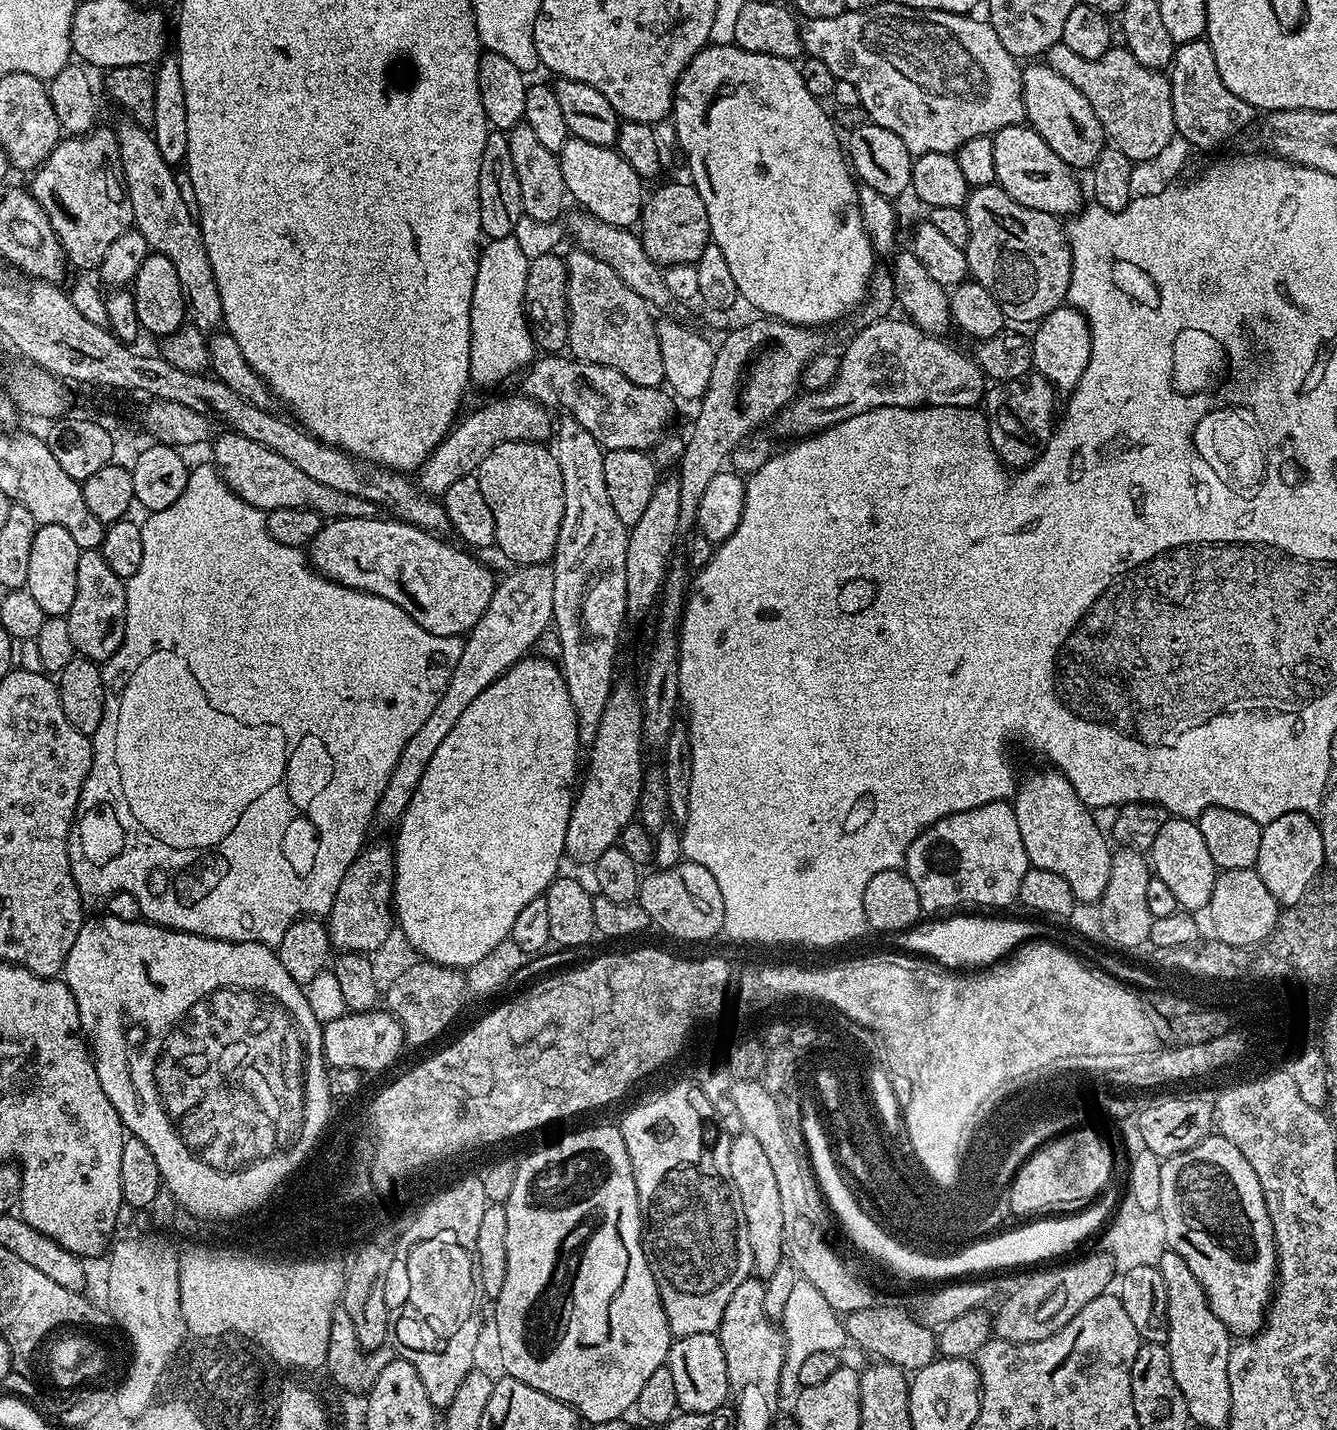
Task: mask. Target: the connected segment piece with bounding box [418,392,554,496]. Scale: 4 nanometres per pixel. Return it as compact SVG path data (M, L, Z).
M518 395L498 398L464 417L453 427L447 438L428 456L418 470L418 486L427 495L442 496L460 478L473 475L486 454L502 442L526 441L543 443L549 441L554 431L547 405L532 396Z

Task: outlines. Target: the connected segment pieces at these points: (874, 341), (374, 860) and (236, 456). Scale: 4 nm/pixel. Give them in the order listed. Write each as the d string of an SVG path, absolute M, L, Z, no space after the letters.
M885 318L876 320L870 326L859 329L855 334L856 337L849 342L844 348L844 353L839 353L838 359L840 365L836 371L836 377L830 381L822 390L817 392L804 392L797 395L796 399L788 405L787 409L780 413L774 421L774 427L781 432L782 435L788 436L791 432L800 432L796 434L815 434L825 428L832 428L838 422L842 422L846 418L854 418L854 414L862 414L866 410L874 410L875 408L885 408L886 406L898 406L899 408L970 408L975 409L977 405L983 401L986 395L986 377L981 370L979 364L971 355L966 356L959 352L956 348L951 348L950 345L936 334L923 332L919 326L912 323L907 318L899 318L900 320L892 320L893 318Z
M369 843L354 858L346 878L334 894L331 912L327 913L328 939L341 953L373 954L382 946L394 927L392 891L396 881L396 858L391 847Z
M231 430L215 437L213 463L232 490L244 501L263 512L278 508L309 508L325 519L342 517L372 517L377 515L378 506L368 499L331 489L314 478L307 477L286 458L253 439Z

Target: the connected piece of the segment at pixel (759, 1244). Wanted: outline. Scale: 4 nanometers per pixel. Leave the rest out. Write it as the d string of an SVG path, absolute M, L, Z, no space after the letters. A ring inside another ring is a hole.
M741 1131L739 1135L733 1138L732 1145L728 1148L726 1172L738 1197L742 1230L750 1238L755 1275L767 1278L774 1274L774 1270L778 1270L778 1266L786 1256L782 1230L782 1202L778 1195L776 1179L774 1179L774 1169L770 1166L770 1161L766 1159L766 1150L762 1150L762 1142L758 1142L758 1138L754 1138L746 1131Z

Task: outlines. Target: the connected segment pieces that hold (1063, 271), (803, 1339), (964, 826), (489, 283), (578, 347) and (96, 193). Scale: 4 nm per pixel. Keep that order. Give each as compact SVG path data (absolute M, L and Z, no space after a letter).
M997 183L971 189L968 194L968 201L965 202L963 210L966 214L966 222L970 224L970 238L968 239L968 245L963 250L968 259L968 270L971 279L977 280L982 287L990 290L994 302L998 302L998 306L1002 310L1005 321L1012 323L1013 320L1016 323L1013 325L1016 326L1024 326L1020 324L1029 324L1029 326L1032 326L1043 320L1046 314L1050 314L1055 308L1061 307L1067 301L1070 274L1072 273L1072 251L1068 246L1068 233L1065 225L1057 217L1051 216L1049 212L1034 210L1030 206L1022 206L1018 202L1014 202L1010 198L1010 194L1006 194L1006 190L1002 190Z
M797 1278L794 1287L790 1289L790 1294L786 1298L786 1310L782 1310L778 1324L784 1334L785 1358L780 1387L785 1393L792 1394L797 1391L798 1370L802 1370L802 1362L806 1362L806 1358L823 1352L843 1353L844 1344L849 1343L841 1313L836 1312L834 1306L830 1306L830 1302L822 1298L821 1292L803 1278Z
M999 800L998 802L990 802L986 806L978 806L974 810L966 810L965 812L955 812L946 818L942 818L938 822L934 822L930 827L919 832L914 838L914 842L910 842L908 853L904 859L903 871L910 878L910 882L914 882L914 890L918 890L918 902L920 903L921 913L928 914L928 912L940 912L936 914L944 914L948 911L947 908L954 908L950 910L964 910L967 904L981 904L981 909L996 910L992 908L1004 908L1007 904L1016 904L1020 887L1022 886L1022 878L1026 878L1029 870L1029 860L1026 854L1026 848L1022 844L1021 831L1018 830L1018 821L1015 818L1015 810L1013 805L1007 800Z
M515 235L488 240L480 249L478 274L470 310L471 383L500 384L507 376L523 373L537 359L528 316L524 313L526 270L529 253L524 253Z
M572 250L572 253L567 253L566 263L568 266L568 347L567 351L571 353L575 359L585 360L586 362L590 362L591 364L601 364L602 366L610 366L614 370L618 370L622 374L626 374L626 378L630 378L630 382L634 382L638 386L650 386L651 388L658 388L664 384L664 363L662 362L662 350L660 349L660 335L656 333L656 325L657 321L655 319L652 320L653 313L650 311L650 306L644 301L641 296L638 294L634 294L634 290L630 290L630 286L626 286L626 282L622 282L622 278L618 278L618 274L614 274L614 270L610 270L610 266L606 266L606 262L602 262L602 258L594 258L594 254L590 254L589 252L583 252L581 250Z
M97 126L83 136L68 136L61 139L56 149L42 162L35 172L31 173L30 191L42 206L50 226L54 226L54 234L58 234L58 242L62 246L67 263L76 268L99 269L102 258L106 258L106 250L110 242L133 227L132 207L128 197L128 188L124 184L124 171L120 165L120 142L110 127Z

